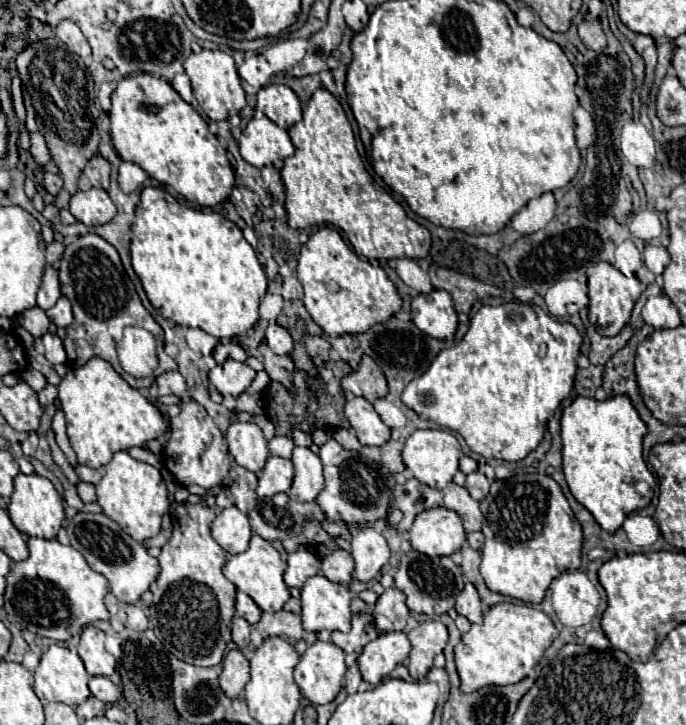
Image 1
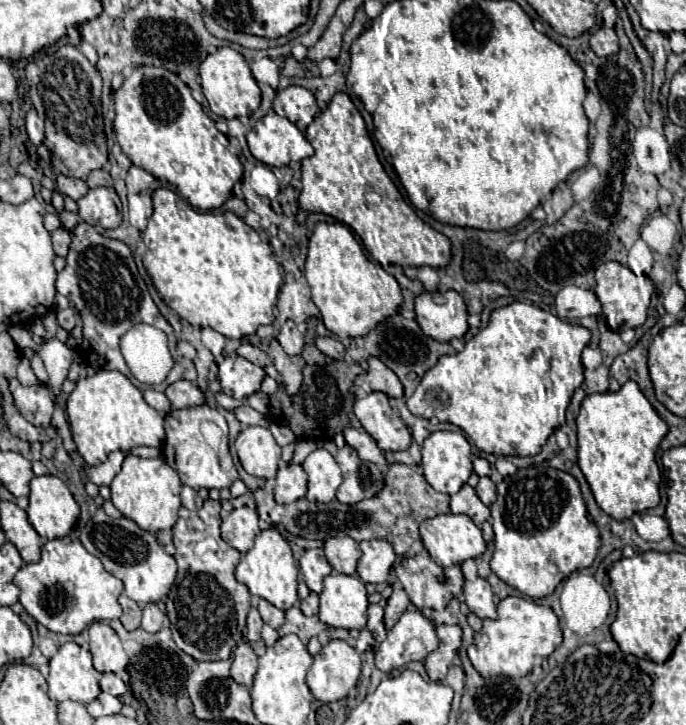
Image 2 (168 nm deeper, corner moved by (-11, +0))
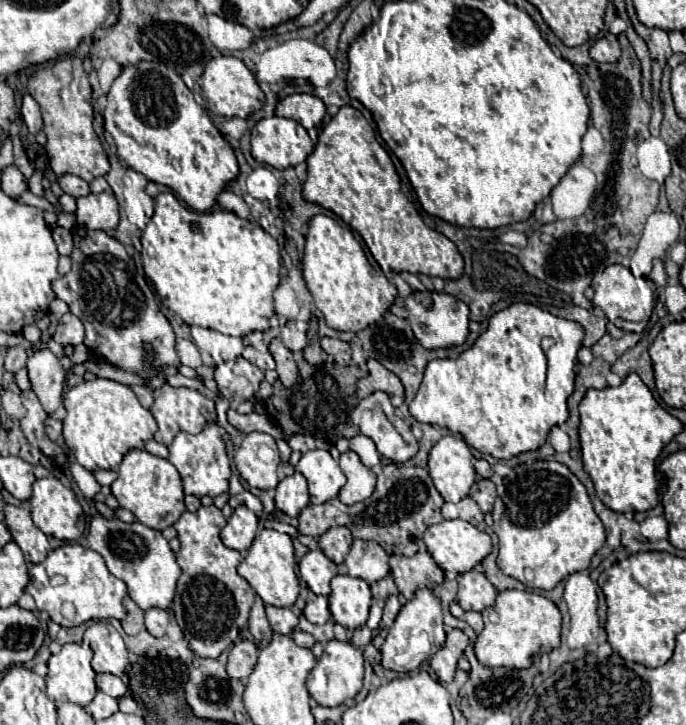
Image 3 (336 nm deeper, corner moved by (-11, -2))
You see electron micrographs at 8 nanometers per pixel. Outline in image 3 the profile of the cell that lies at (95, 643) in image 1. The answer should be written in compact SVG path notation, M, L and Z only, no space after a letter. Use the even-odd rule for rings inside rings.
M105 620L91 624L85 630L83 642L91 646L93 660L91 666L95 672L107 672L123 676L127 666L127 648L121 634Z

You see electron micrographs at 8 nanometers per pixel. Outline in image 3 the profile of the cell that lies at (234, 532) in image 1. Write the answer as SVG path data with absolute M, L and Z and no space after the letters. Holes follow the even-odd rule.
M237 506L227 520L227 526L221 530L221 540L227 548L237 552L247 552L253 538L259 532L259 519L247 506Z

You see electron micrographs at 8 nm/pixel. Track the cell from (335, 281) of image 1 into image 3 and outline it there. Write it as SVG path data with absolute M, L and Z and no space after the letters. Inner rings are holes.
M317 214L309 220L303 254L303 278L315 306L325 316L327 326L345 332L359 332L367 328L367 324L381 320L397 296L397 288L369 264L351 228L341 226L325 214Z

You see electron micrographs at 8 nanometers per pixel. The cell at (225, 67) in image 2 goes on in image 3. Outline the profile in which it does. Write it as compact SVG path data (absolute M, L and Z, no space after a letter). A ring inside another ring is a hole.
M217 56L213 60L209 60L205 72L203 72L203 98L207 100L207 108L213 114L225 116L225 118L247 118L249 114L253 114L255 110L261 110L265 104L265 94L259 88L255 76L251 74L251 70L243 64L241 58L235 56Z

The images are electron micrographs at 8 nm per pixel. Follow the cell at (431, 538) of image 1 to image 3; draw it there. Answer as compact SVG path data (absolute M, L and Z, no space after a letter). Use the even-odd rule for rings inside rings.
M443 520L441 524L433 524L431 528L427 528L423 542L431 552L435 564L445 572L457 572L457 574L469 572L485 556L491 554L491 536L465 520Z

